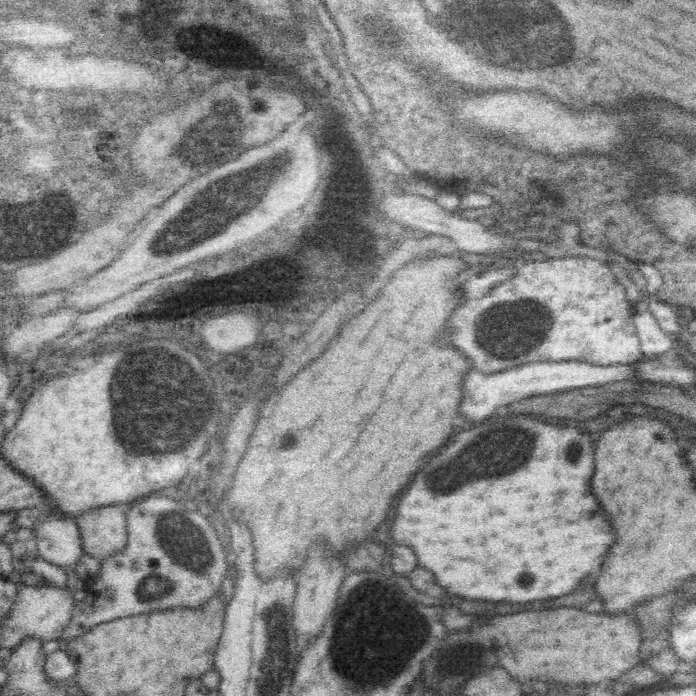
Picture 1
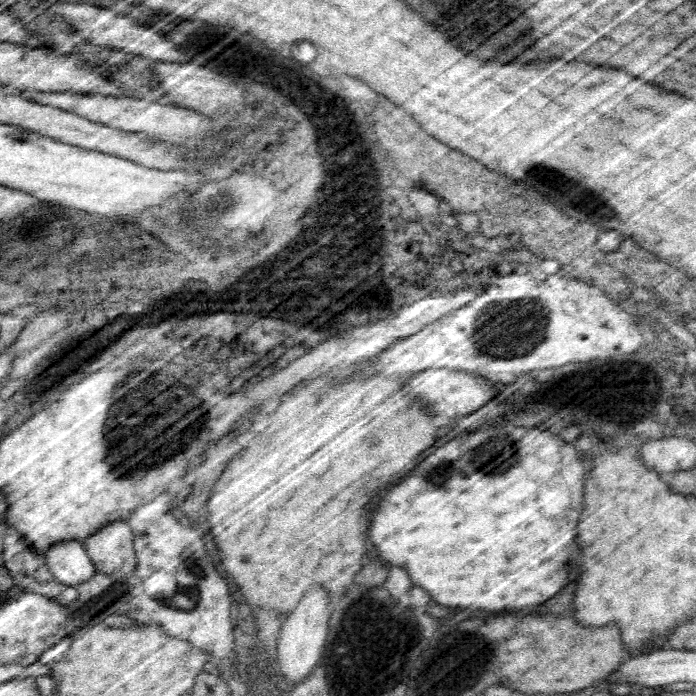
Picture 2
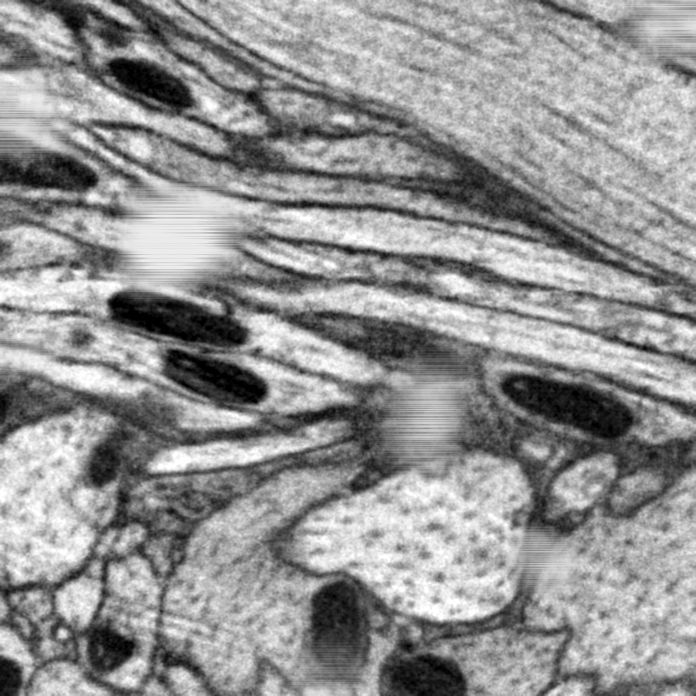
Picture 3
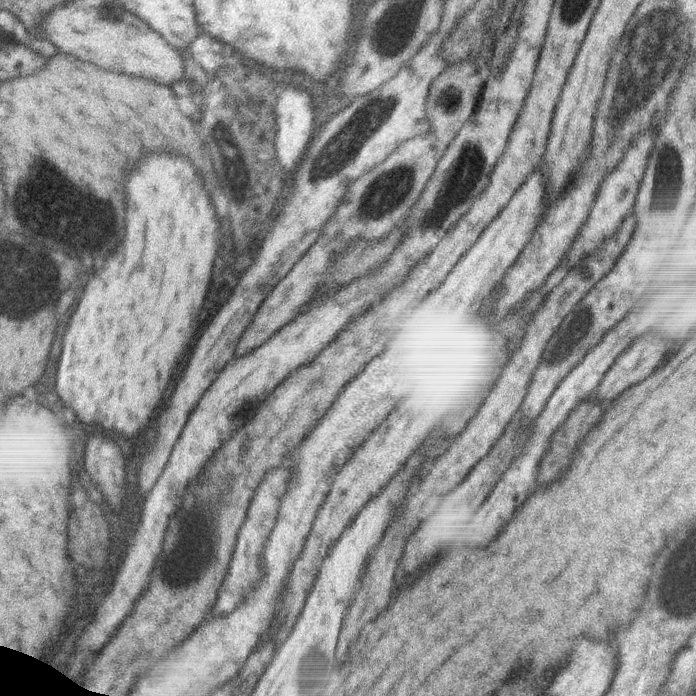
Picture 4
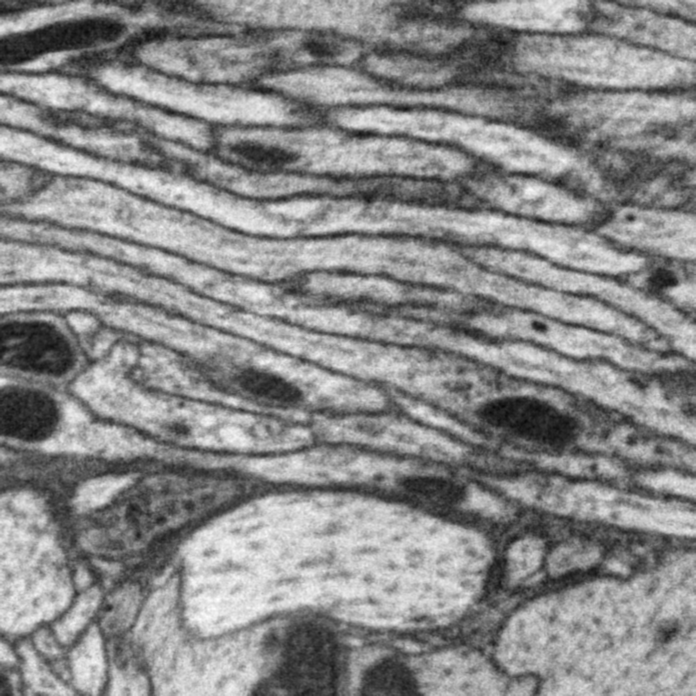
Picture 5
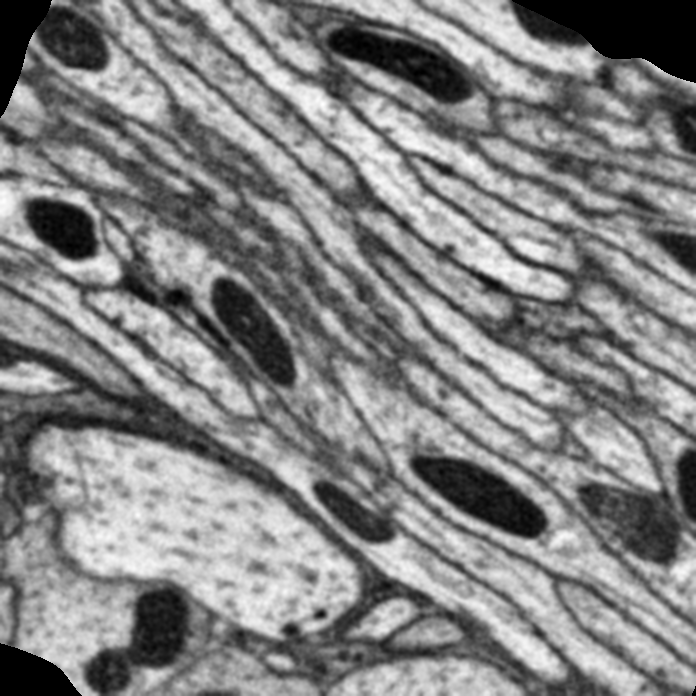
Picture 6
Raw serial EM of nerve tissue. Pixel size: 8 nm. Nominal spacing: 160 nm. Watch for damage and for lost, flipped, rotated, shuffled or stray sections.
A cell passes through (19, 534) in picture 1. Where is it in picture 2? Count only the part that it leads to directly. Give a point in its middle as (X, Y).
(29, 572)

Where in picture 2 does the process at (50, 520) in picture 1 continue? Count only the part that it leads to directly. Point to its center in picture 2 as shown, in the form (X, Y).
(68, 562)

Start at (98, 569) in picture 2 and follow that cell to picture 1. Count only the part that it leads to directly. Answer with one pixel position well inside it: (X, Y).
(103, 533)

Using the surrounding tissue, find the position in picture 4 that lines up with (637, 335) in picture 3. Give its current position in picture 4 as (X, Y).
(265, 626)

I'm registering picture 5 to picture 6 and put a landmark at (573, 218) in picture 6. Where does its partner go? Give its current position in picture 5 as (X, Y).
(522, 134)

